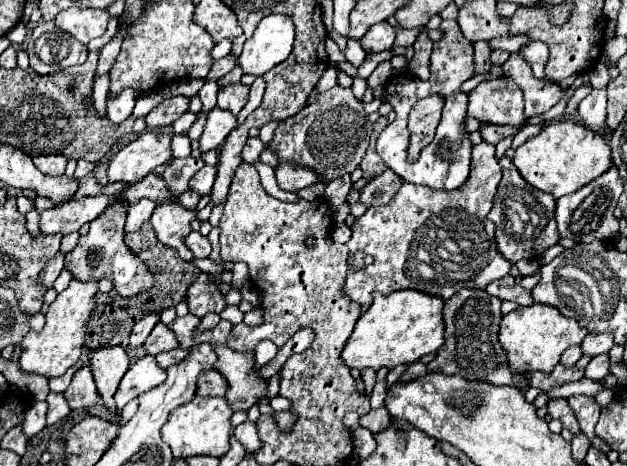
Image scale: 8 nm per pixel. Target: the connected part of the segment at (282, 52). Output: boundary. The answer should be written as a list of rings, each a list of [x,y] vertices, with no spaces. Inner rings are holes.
[[[268,15],[260,21],[254,37],[244,43],[238,63],[244,73],[264,75],[282,63],[294,45],[294,25],[286,15]]]

